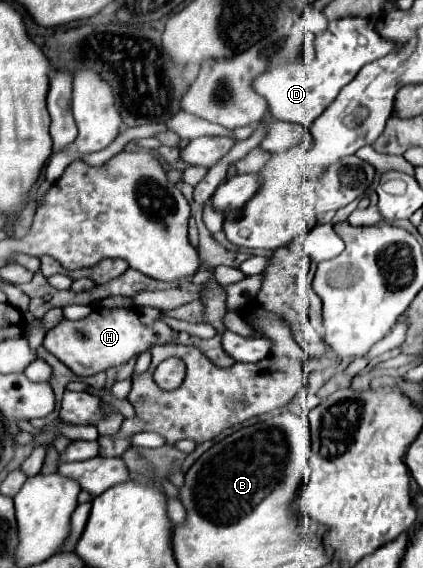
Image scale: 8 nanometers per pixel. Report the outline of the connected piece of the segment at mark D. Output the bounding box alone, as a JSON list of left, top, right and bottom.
[255,17,397,127]

